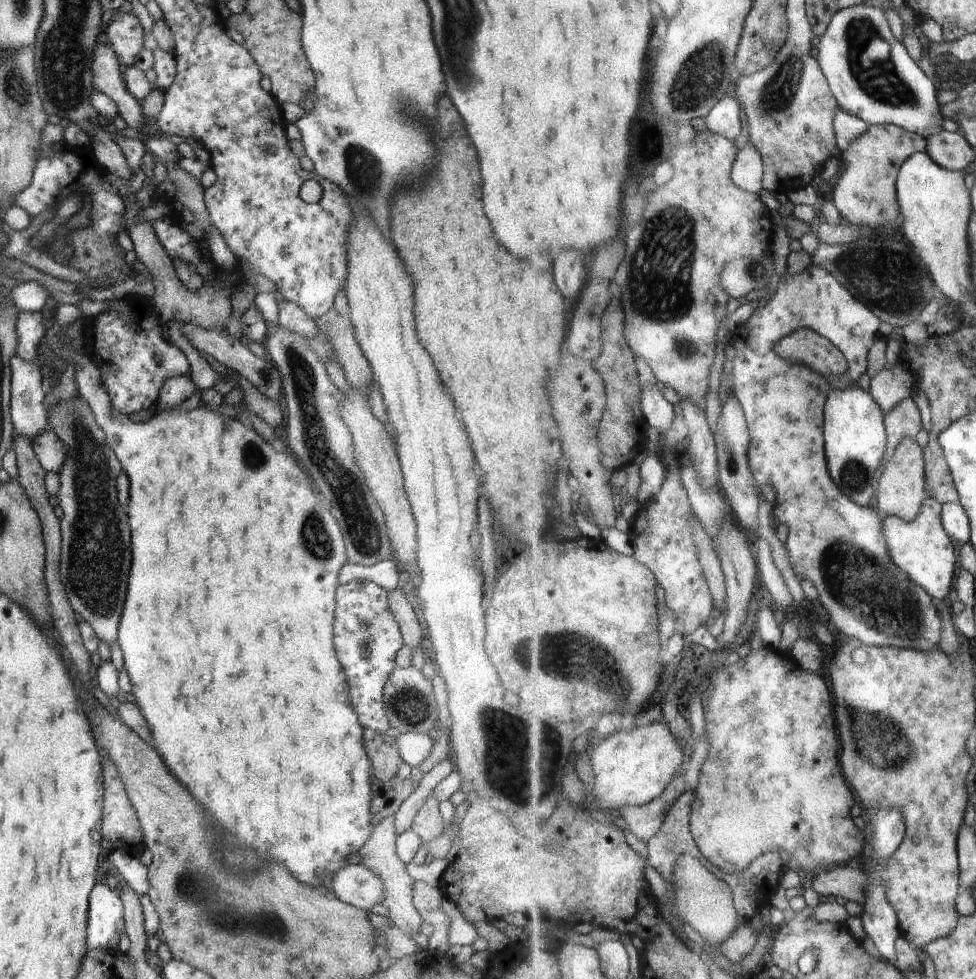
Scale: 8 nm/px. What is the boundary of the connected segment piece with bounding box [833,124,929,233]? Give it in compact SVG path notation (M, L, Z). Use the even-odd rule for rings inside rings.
M893 124L876 125L870 127L870 132L856 140L848 152L844 152L842 159L845 160L844 174L839 178L834 191L833 203L849 221L858 226L870 226L872 231L878 233L878 230L896 230L899 223L896 222L902 218L902 206L898 196L899 172L905 163L915 154L928 152L929 139L920 134L904 130Z

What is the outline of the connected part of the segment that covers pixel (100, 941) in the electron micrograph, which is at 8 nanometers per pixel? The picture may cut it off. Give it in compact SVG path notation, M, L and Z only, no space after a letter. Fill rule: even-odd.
M108 885L94 886L90 894L88 926L86 926L87 950L118 950L120 934L126 930L122 901L118 891Z

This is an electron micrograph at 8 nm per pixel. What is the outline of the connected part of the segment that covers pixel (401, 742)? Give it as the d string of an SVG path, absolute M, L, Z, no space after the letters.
M391 731L394 737L394 744L400 752L403 762L406 762L410 768L420 766L432 750L434 744L433 735L420 733L395 733Z

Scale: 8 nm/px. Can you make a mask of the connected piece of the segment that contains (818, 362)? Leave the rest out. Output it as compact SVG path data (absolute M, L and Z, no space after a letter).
M803 329L784 338L780 344L780 356L806 364L824 376L844 376L849 371L844 352L814 330Z

